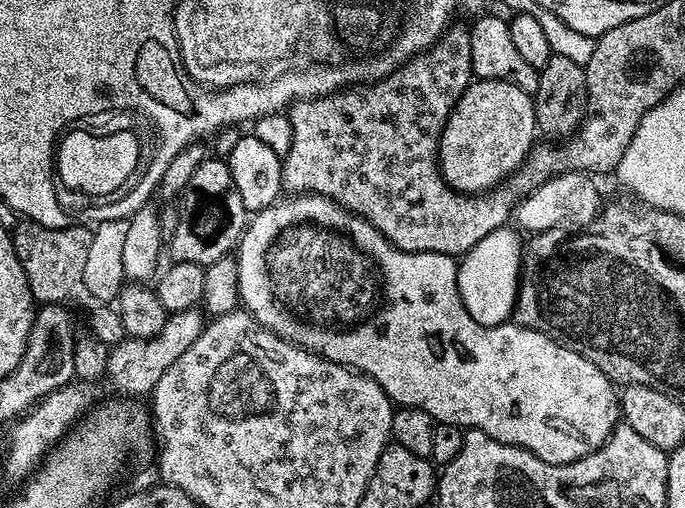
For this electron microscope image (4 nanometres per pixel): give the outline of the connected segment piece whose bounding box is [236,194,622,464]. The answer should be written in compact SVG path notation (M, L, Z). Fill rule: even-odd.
M296 194L288 199L292 200L281 199L271 204L269 208L263 208L261 212L255 213L245 227L244 235L240 237L238 245L236 257L239 262L240 304L261 326L269 328L271 332L278 334L284 340L305 348L307 352L318 354L335 364L346 364L349 368L376 380L393 405L421 408L442 424L456 424L465 430L477 428L490 434L490 438L498 442L533 452L538 458L542 458L542 462L569 464L594 454L608 441L622 413L617 389L612 381L606 378L606 374L602 374L602 370L594 366L594 362L586 362L582 354L574 354L574 350L554 342L554 338L538 330L524 328L515 322L497 324L495 328L479 324L468 313L460 298L458 264L453 257L433 252L398 250L377 228L370 226L370 222L366 222L361 216L356 216L348 208L334 203L325 196Z

